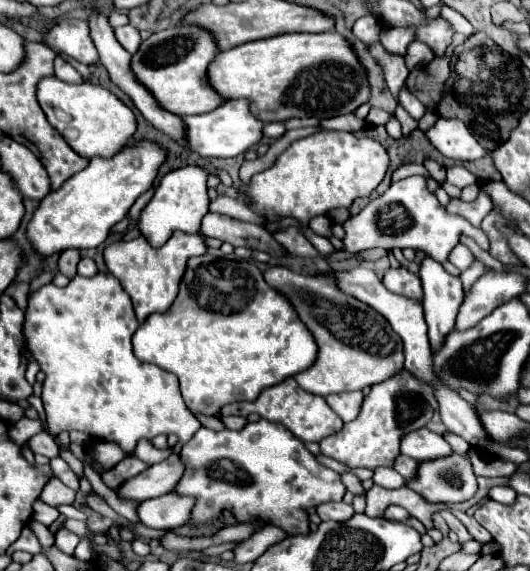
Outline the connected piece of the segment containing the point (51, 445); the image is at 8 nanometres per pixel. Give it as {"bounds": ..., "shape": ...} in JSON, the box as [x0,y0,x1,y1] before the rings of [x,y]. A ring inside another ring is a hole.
{"bounds":[29,432,59,458],"shape":[[[39,432],[29,440],[29,448],[35,454],[43,454],[47,458],[57,458],[59,456],[59,446],[55,442],[55,438],[51,438],[47,432]]]}

